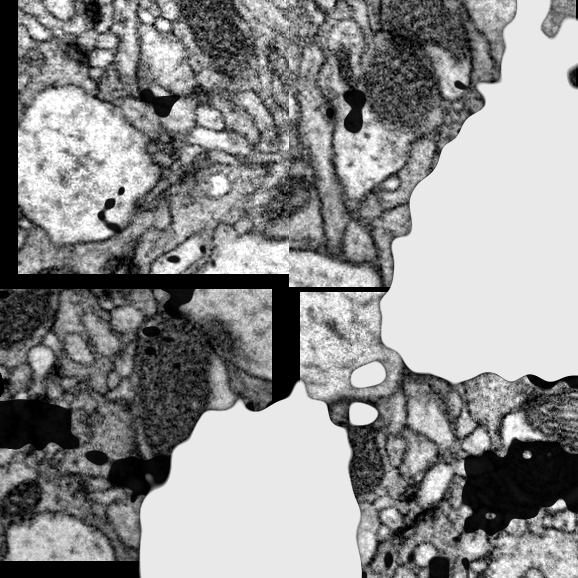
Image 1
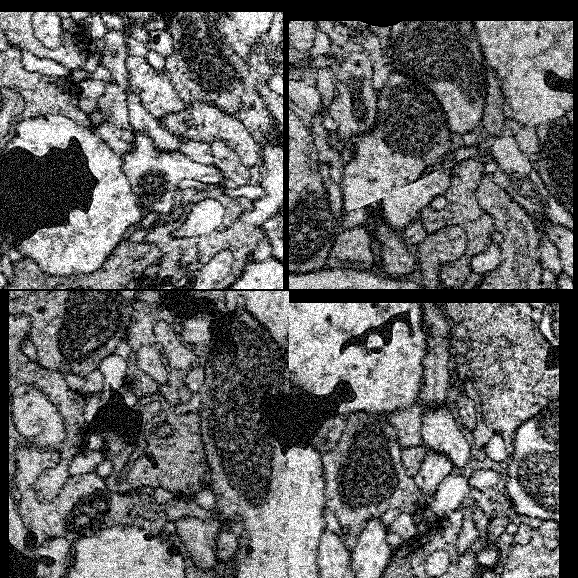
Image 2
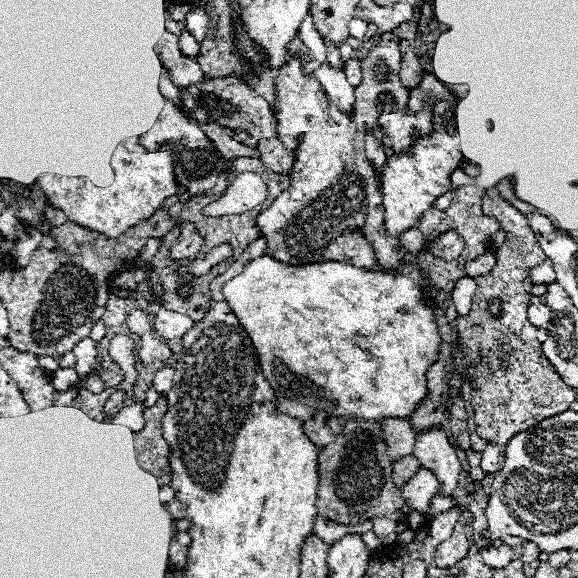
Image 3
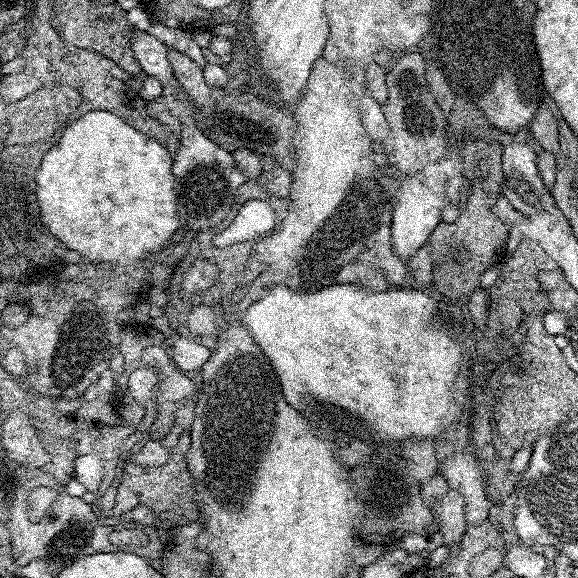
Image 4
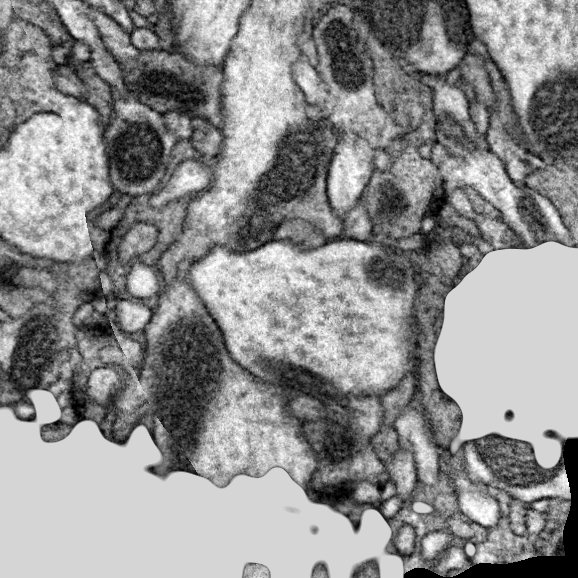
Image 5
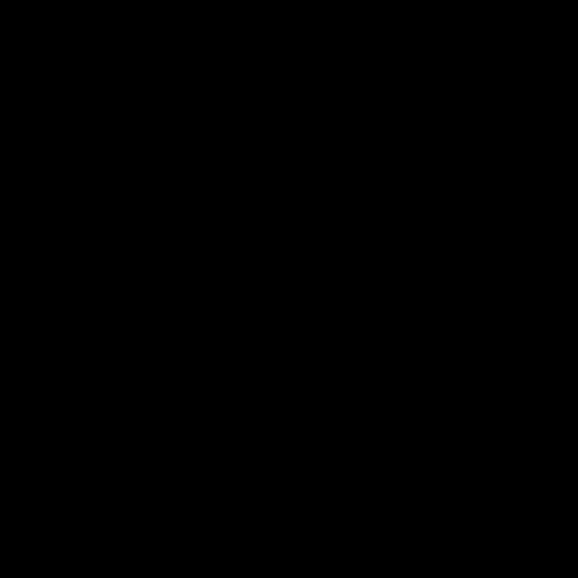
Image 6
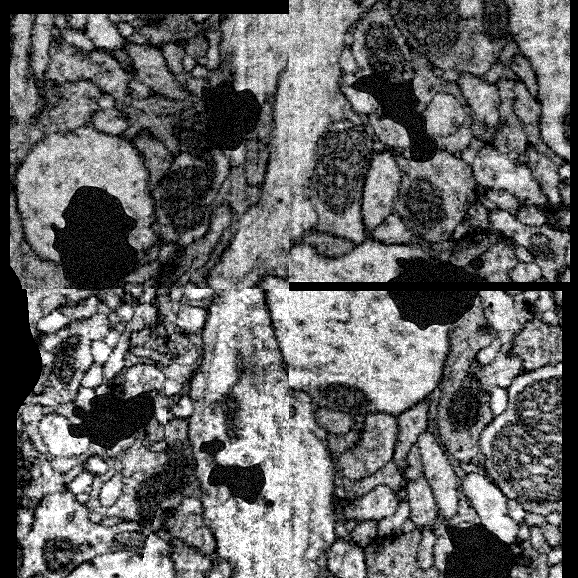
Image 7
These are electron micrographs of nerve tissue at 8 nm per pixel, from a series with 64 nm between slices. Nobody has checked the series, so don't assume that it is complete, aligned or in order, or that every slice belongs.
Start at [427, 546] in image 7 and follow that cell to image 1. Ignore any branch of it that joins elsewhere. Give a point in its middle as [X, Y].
[425, 555]

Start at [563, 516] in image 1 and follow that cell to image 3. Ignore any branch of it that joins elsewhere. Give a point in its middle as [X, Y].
[558, 560]

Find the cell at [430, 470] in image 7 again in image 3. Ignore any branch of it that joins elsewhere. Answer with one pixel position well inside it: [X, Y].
[435, 453]

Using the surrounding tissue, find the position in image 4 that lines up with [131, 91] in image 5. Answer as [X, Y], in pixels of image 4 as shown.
[200, 129]

